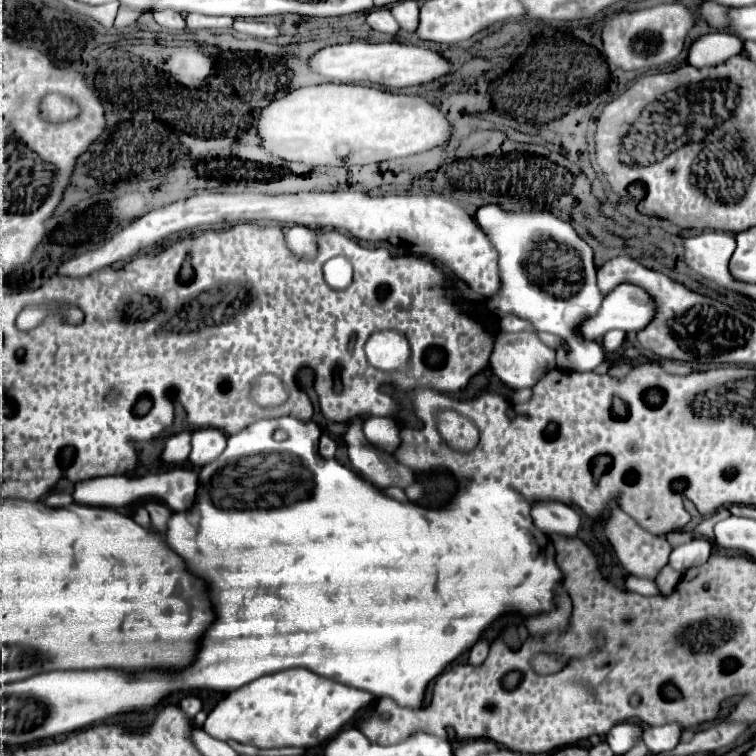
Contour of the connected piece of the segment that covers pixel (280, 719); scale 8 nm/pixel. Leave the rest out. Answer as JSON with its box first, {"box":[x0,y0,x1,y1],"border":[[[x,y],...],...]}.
{"box":[204,668,374,748],"border":[[[290,668],[278,674],[268,674],[262,676],[230,694],[226,694],[216,708],[208,714],[206,722],[204,722],[204,732],[208,732],[212,738],[228,742],[228,740],[236,740],[242,744],[252,744],[256,748],[282,748],[282,746],[298,746],[298,748],[314,748],[318,744],[328,742],[330,738],[334,738],[342,726],[366,704],[370,704],[374,700],[372,694],[358,690],[358,688],[350,688],[344,686],[340,682],[322,678],[306,668]]]}

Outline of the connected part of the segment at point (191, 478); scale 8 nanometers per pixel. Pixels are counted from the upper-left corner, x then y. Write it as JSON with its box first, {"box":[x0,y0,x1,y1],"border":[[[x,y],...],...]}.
{"box":[74,470,198,512],"border":[[[170,470],[164,474],[150,474],[142,478],[128,478],[128,476],[110,476],[110,478],[90,478],[84,482],[78,482],[74,486],[74,500],[78,504],[90,504],[90,506],[110,506],[110,508],[120,508],[126,506],[134,500],[140,498],[160,498],[168,508],[174,512],[184,512],[190,510],[194,504],[194,496],[198,490],[198,476],[192,470]]]}

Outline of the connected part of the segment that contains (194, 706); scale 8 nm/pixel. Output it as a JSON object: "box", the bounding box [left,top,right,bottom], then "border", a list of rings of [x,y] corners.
{"box":[180,696,202,718],"border":[[[188,696],[188,698],[184,698],[184,700],[180,702],[180,708],[184,710],[184,714],[186,714],[188,718],[194,718],[194,716],[202,710],[202,702],[200,702],[196,696]]]}

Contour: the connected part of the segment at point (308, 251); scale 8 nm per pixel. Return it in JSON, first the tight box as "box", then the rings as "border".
{"box":[286,226,318,260],"border":[[[292,226],[286,230],[286,248],[298,260],[314,260],[318,254],[318,230]]]}

